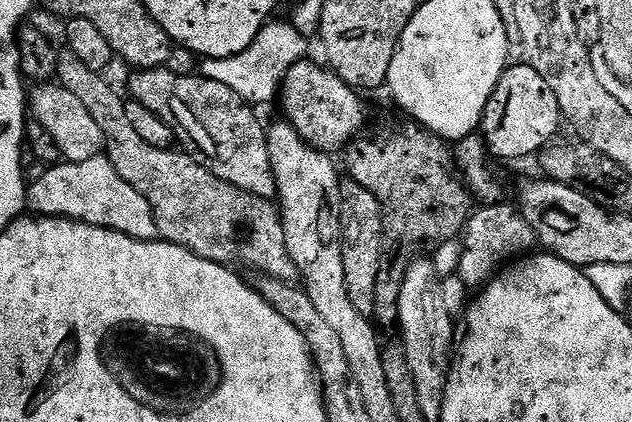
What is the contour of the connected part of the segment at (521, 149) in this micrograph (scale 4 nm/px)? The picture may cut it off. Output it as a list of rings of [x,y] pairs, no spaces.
[[[529,64],[523,66],[507,65],[500,76],[496,88],[486,105],[482,117],[480,133],[486,140],[495,159],[526,158],[529,154],[537,155],[555,141],[554,133],[558,125],[563,125],[562,109],[556,100],[556,92],[548,88],[548,80],[536,72]]]

